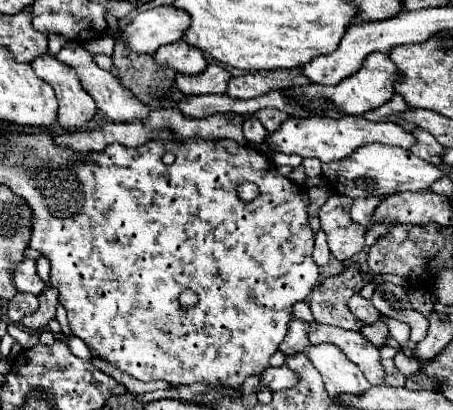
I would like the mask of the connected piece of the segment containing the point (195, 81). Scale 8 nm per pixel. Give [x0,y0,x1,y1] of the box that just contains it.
[175,63,231,95]

